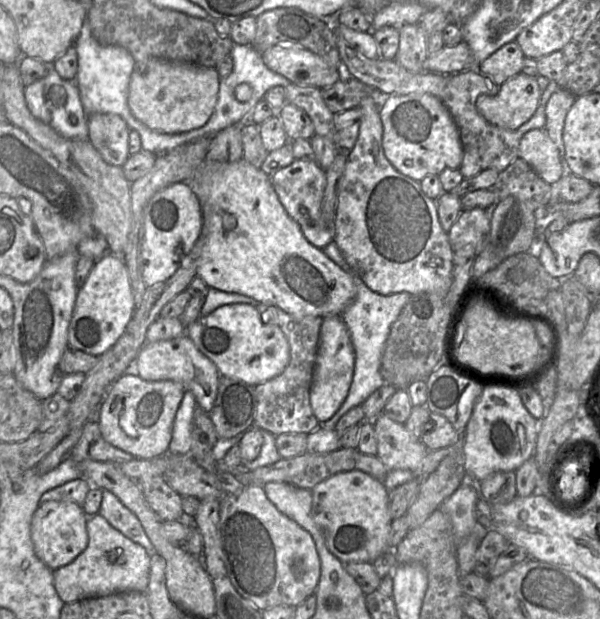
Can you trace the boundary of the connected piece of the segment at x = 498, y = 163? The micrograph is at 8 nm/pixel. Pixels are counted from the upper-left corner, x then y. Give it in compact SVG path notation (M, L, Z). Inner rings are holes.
M475 67L448 75L446 88L440 98L456 123L463 148L459 170L464 178L473 177L486 169L504 171L518 158L519 144L523 135L516 130L504 129L489 123L477 110L476 100L480 95L494 96L499 87L490 77Z

